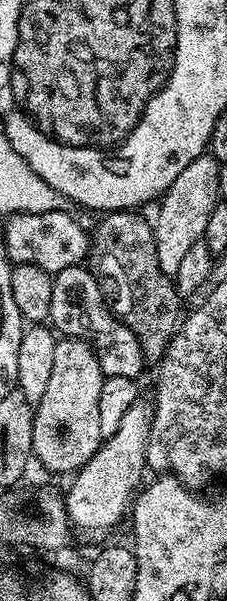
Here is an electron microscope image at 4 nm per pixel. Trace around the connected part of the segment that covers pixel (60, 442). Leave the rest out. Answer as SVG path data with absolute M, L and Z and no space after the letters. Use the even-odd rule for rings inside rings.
M57 339L50 383L32 413L32 451L46 471L75 474L99 450L102 437L98 426L98 394L102 394L104 378L104 371L83 339Z

